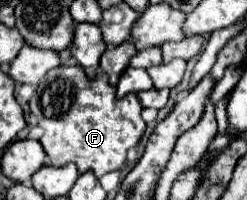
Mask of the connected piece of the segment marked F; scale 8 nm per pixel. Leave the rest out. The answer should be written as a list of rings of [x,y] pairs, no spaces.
[[[56,67],[38,85],[36,99],[30,101],[30,111],[44,129],[40,143],[54,167],[76,163],[80,173],[94,171],[100,179],[108,171],[116,171],[126,163],[126,153],[134,147],[146,123],[140,117],[142,105],[134,93],[116,99],[116,87],[108,83],[106,73],[88,79],[82,67]]]

